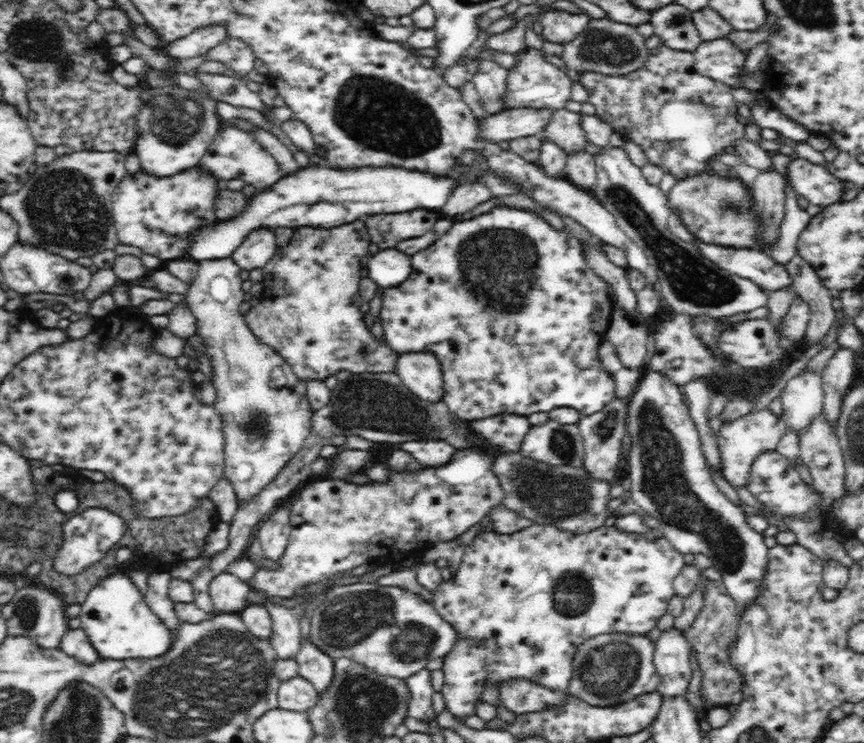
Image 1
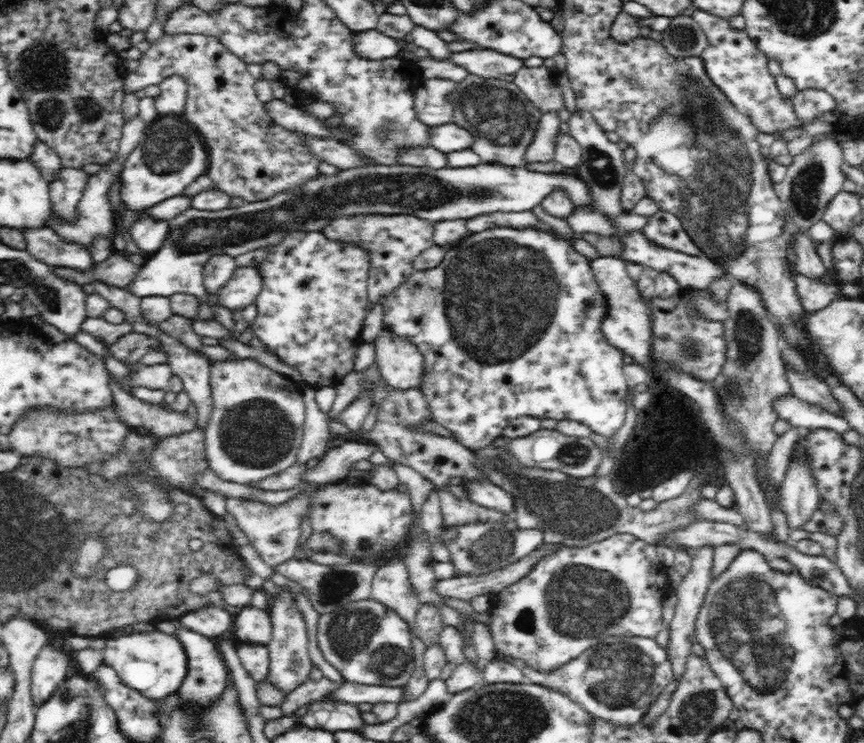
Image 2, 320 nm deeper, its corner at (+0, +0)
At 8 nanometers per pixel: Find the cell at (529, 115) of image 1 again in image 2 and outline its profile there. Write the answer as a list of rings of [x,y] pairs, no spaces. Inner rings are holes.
[[[445,123],[430,128],[429,142],[430,147],[448,154],[470,149],[470,146],[474,143],[474,138],[468,130],[459,128],[456,124]]]

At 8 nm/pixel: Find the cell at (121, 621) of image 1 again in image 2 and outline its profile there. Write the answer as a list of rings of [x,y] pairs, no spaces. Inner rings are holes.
[[[164,632],[130,634],[118,640],[104,639],[104,664],[112,667],[126,686],[149,700],[161,701],[182,688],[188,672],[188,655],[175,636]]]

